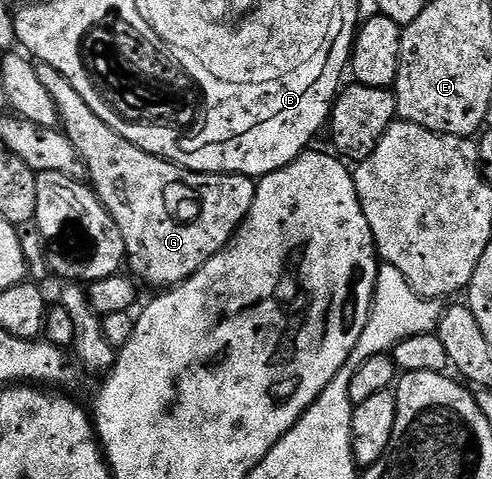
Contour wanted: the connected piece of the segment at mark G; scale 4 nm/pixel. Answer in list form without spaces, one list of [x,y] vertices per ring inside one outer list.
[[[36,62],[37,77],[41,77],[41,85],[49,93],[49,97],[57,105],[59,121],[64,135],[73,141],[77,153],[87,166],[87,179],[104,209],[117,221],[117,229],[121,229],[121,237],[125,237],[127,246],[126,262],[129,271],[136,280],[148,283],[155,289],[170,289],[185,282],[190,275],[196,275],[201,268],[231,242],[243,220],[251,211],[255,200],[256,180],[249,175],[210,175],[200,171],[190,171],[178,167],[167,159],[153,157],[137,145],[125,141],[121,133],[109,129],[89,105],[85,105],[81,93],[69,85],[69,81],[53,65]]]

